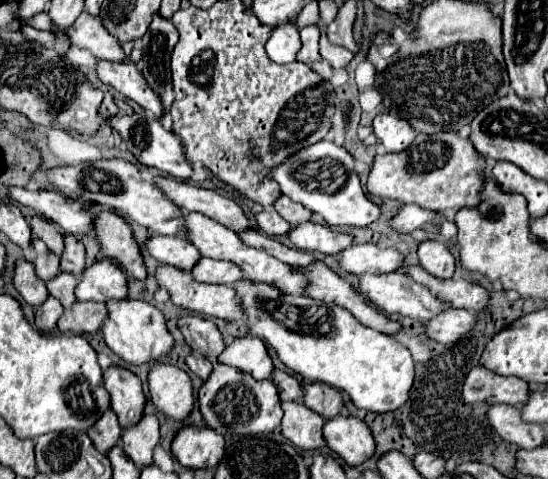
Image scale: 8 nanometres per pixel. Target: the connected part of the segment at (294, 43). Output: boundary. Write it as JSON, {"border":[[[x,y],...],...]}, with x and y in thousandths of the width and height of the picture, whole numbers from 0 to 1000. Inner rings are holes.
{"border":[[[518,50],[507,54],[493,84],[485,88],[485,113],[489,121],[496,121],[507,134],[526,134],[540,125],[540,113],[547,109],[551,88],[547,88],[547,71],[544,58],[536,58],[536,50]]]}

